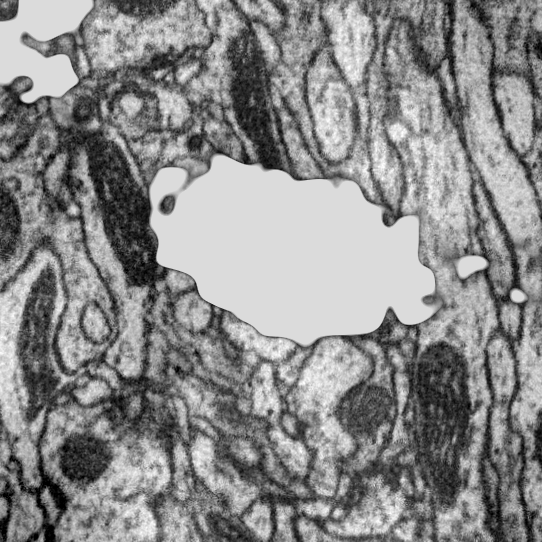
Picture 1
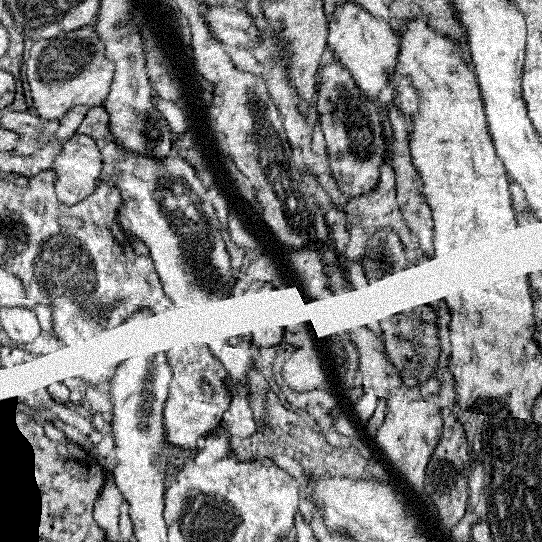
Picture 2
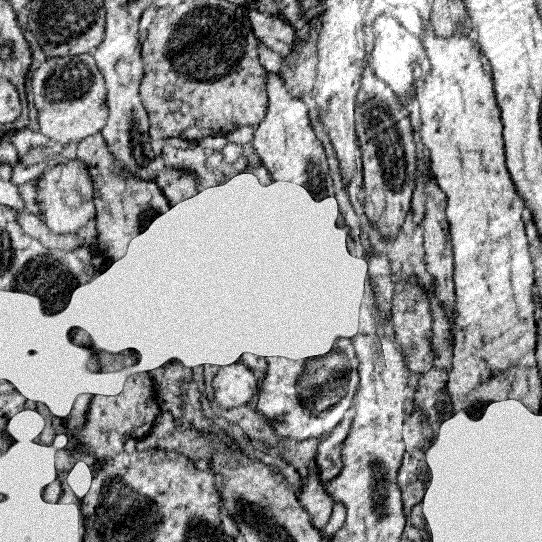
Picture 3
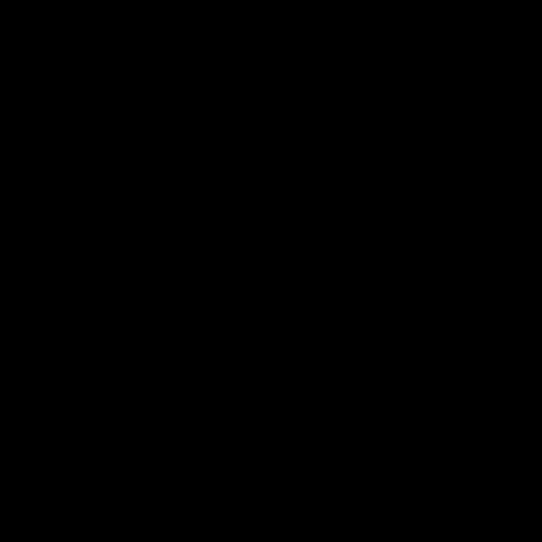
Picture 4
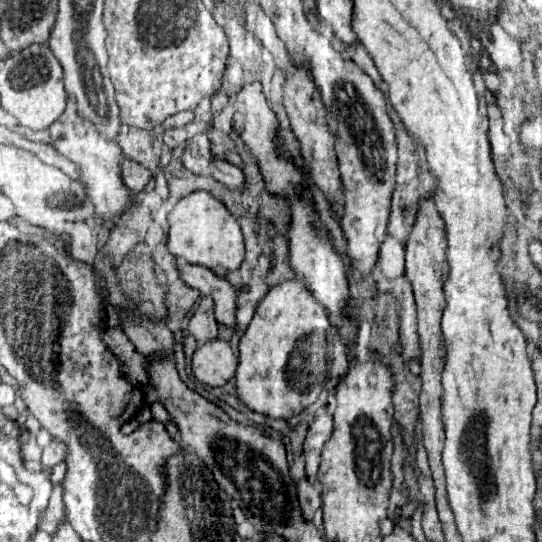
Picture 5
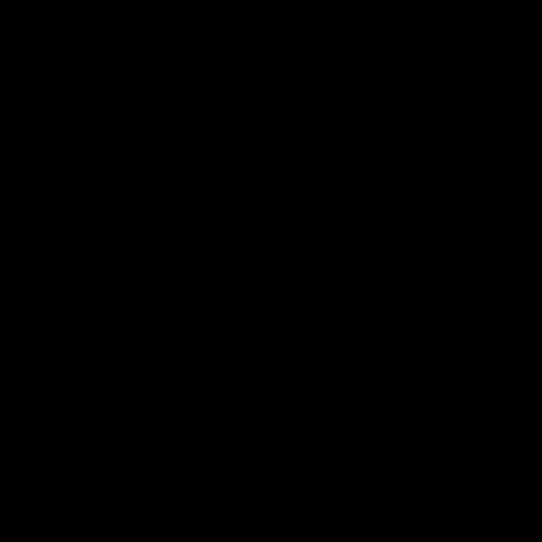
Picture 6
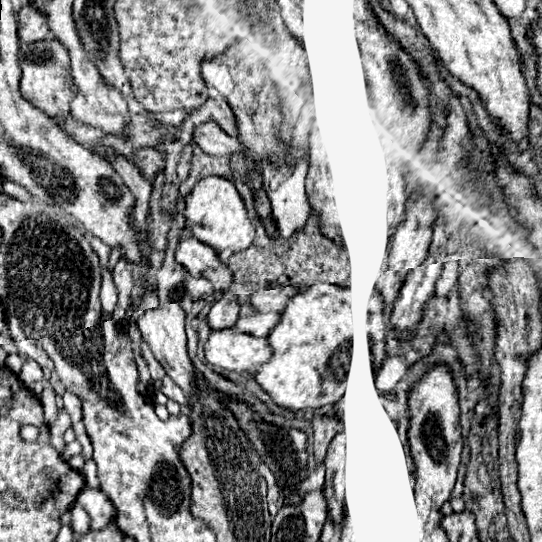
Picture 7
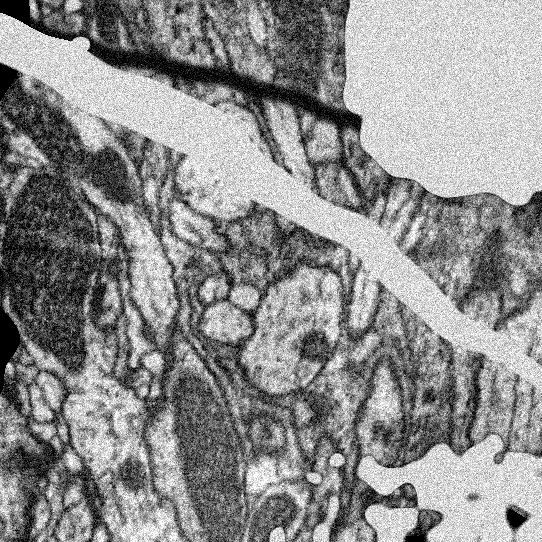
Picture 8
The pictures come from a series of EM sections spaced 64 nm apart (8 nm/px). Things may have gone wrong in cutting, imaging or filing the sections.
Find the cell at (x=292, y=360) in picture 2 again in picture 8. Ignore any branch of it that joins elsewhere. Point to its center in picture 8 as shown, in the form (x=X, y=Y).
(x=222, y=321)

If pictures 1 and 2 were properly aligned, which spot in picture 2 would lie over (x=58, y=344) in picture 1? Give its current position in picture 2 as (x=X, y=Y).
(x=173, y=413)

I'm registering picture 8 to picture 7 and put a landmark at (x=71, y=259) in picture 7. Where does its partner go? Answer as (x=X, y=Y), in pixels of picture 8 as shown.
(x=74, y=228)

